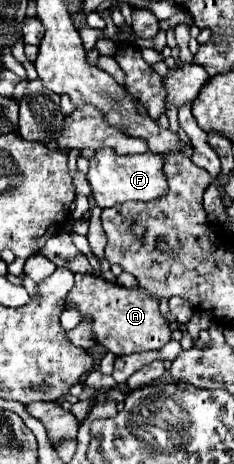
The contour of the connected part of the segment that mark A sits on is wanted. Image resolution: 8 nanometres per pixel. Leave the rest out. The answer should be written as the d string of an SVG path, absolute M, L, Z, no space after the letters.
M76 274L76 284L66 296L66 308L78 310L82 322L92 324L96 342L114 356L130 356L146 350L160 350L172 340L172 330L158 310L158 300L152 300L140 288L124 288L108 282L98 274Z

